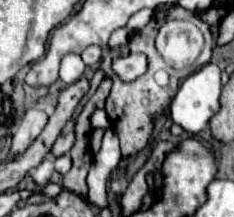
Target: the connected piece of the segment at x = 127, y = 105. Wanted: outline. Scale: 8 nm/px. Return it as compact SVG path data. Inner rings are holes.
M130 37L128 49L140 49L142 53L148 55L148 71L146 71L140 79L136 79L136 81L132 81L132 83L120 81L120 79L112 73L112 69L110 69L110 61L112 61L112 57L118 55L118 51L106 51L106 53L104 53L104 59L100 61L100 69L104 71L104 75L106 75L106 77L112 77L112 93L110 93L110 97L108 97L108 101L106 101L106 113L108 113L112 127L114 127L114 131L116 131L116 135L118 135L120 149L122 149L122 157L134 157L138 151L142 151L142 149L148 145L148 141L152 139L152 133L154 133L154 127L156 127L160 115L164 115L164 113L168 111L168 105L172 103L172 97L176 95L180 77L184 77L182 71L170 69L170 67L162 61L162 57L158 55L158 51L156 51L156 47L154 47L154 37ZM160 69L168 71L168 75L170 75L170 83L168 83L166 87L160 87L160 85L156 83L156 79L154 79L154 75L156 75Z

